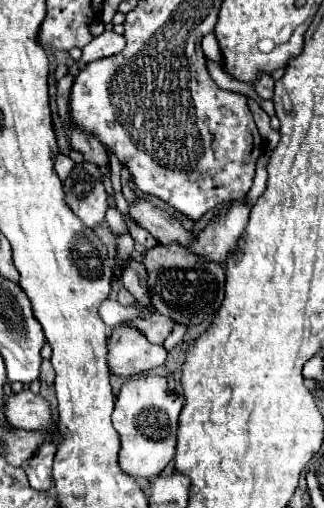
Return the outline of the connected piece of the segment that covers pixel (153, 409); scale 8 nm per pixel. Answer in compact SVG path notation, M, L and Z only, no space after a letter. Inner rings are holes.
M136 376L122 384L112 412L112 424L120 434L120 468L134 478L156 478L174 458L178 414L182 400L170 392L162 376Z

